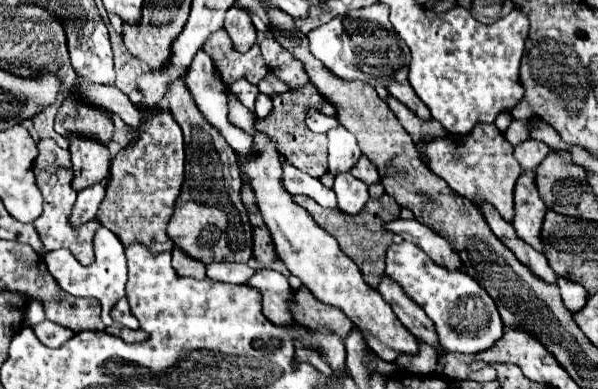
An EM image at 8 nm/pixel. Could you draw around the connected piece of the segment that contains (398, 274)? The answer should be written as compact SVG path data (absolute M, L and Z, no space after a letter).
M403 241L387 249L387 267L385 273L403 287L403 291L419 303L427 317L435 323L443 353L481 353L503 335L503 321L495 307L495 301L485 293L477 281L465 271L449 271L435 265L417 245Z

